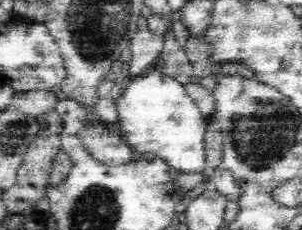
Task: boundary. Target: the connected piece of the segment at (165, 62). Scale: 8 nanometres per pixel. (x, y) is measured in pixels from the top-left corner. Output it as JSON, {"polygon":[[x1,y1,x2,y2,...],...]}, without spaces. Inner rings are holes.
{"polygon":[[164,34,164,36,164,46,153,65,153,69,180,81,185,86,195,82,186,51,179,48,173,34]]}

